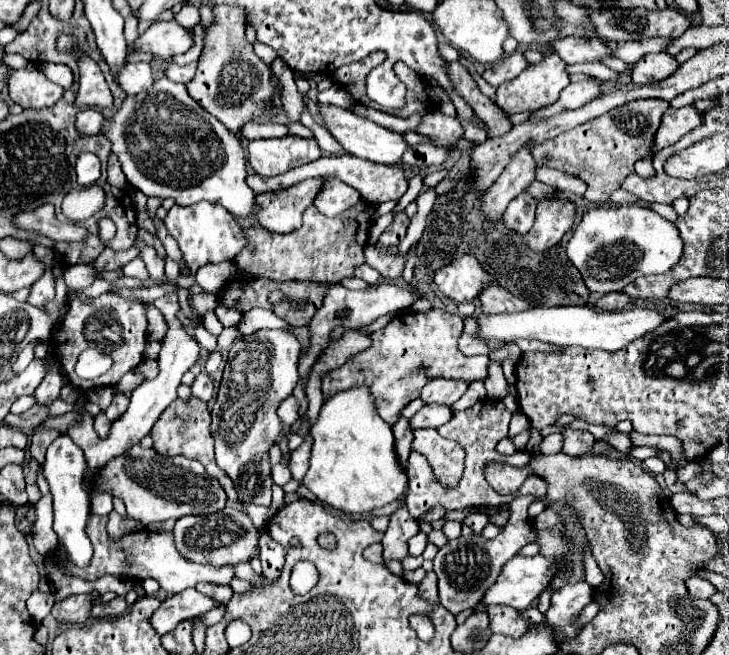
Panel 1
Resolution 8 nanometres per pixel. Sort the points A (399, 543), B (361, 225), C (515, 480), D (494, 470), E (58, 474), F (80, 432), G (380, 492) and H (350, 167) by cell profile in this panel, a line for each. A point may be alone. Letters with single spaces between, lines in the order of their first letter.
A
B
C D
E
F
G
H

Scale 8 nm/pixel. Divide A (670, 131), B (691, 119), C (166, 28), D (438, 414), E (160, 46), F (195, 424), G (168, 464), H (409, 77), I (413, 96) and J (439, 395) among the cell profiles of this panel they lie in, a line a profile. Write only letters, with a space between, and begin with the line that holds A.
A B
C E
D
F
G
H I
J

